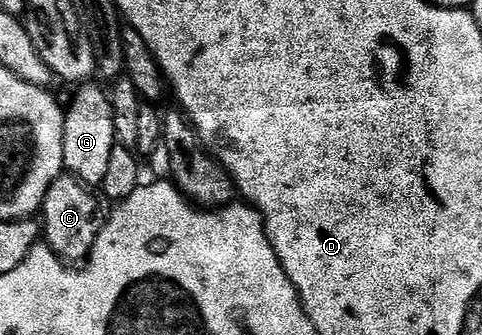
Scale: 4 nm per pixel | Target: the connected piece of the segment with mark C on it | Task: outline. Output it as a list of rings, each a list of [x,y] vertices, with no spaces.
[[[68,174],[61,175],[53,183],[51,190],[47,190],[47,198],[39,216],[43,221],[43,240],[49,245],[52,255],[59,256],[66,262],[88,261],[102,226],[102,221],[97,220],[96,195],[98,193],[90,185]]]

